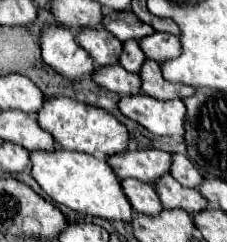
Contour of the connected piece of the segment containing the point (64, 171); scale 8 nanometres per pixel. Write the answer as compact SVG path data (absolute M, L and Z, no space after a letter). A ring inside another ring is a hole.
M32 152L32 176L42 186L42 190L56 202L74 212L114 220L114 222L132 222L132 204L124 196L120 180L114 176L110 164L104 158L96 158L82 152Z

